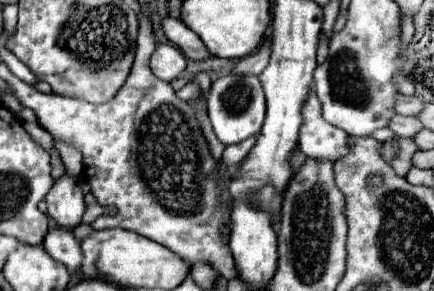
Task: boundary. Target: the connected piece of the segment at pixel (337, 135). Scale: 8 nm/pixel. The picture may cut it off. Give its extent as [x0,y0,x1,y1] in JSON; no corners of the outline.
[299,92,349,162]

